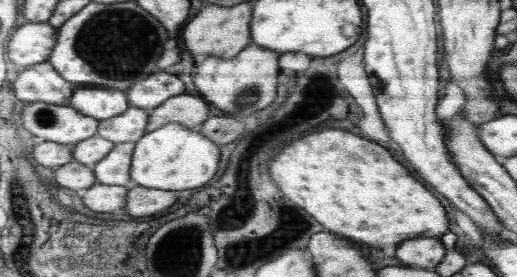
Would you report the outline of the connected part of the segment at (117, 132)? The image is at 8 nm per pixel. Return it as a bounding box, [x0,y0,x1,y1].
[96,106,149,144]

